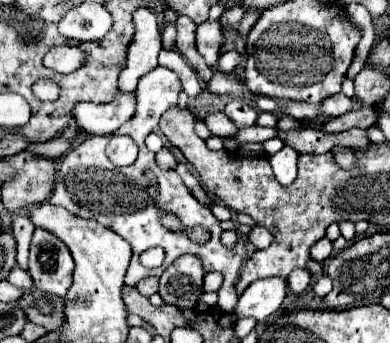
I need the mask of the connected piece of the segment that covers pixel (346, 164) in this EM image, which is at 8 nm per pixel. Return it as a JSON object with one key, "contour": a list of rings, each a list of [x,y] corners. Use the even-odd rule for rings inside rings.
{"contour":[[[334,147],[332,153],[334,153],[336,163],[338,163],[340,169],[350,169],[350,167],[354,165],[354,161],[356,161],[352,149],[346,149],[346,147]]]}

